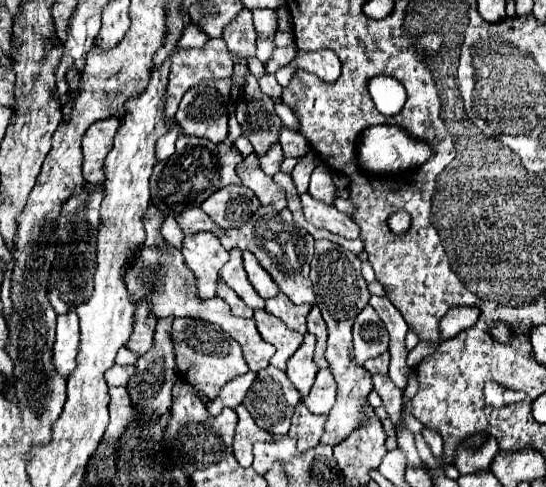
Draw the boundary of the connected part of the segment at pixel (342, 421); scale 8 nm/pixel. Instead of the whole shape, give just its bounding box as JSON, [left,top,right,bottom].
[311,241,371,447]

